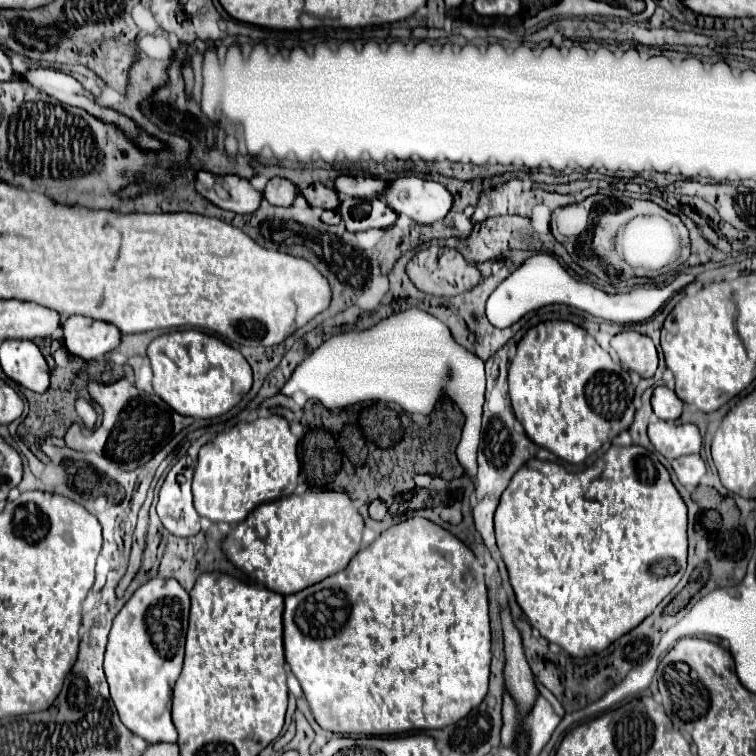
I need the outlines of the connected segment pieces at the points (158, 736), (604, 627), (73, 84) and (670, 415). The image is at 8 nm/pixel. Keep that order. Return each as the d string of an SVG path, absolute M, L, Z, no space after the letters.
M152 578L142 584L114 618L104 654L110 696L122 724L146 742L176 742L170 720L172 686L182 670L190 596L174 578Z
M610 446L590 468L584 472L568 472L564 466L554 462L544 462L538 458L528 460L510 480L508 488L502 492L500 504L494 514L494 532L496 532L496 544L502 554L502 560L506 564L510 584L514 588L516 600L522 608L522 612L528 616L530 624L540 632L542 638L546 638L550 644L560 646L564 652L568 652L574 658L598 654L604 648L608 648L614 640L618 640L622 634L636 628L646 616L654 612L654 608L660 604L664 596L672 592L672 588L678 584L686 570L686 504L682 502L678 490L674 488L666 468L660 464L658 456L642 446Z
M30 68L26 72L20 74L20 78L34 86L36 90L40 92L46 92L48 96L54 96L56 100L64 102L64 104L70 104L70 106L78 106L78 108L84 108L84 110L90 110L90 114L94 116L100 116L102 120L106 122L114 122L118 124L130 138L134 138L134 142L138 142L142 148L150 148L150 150L158 150L162 144L146 134L140 134L136 130L136 124L126 118L126 116L120 116L118 112L114 110L108 110L108 108L102 108L94 102L92 94L78 82L74 80L72 76L60 72L60 70L52 70L52 68Z
M658 386L652 394L652 408L660 420L678 420L682 414L682 400L674 394L674 390Z

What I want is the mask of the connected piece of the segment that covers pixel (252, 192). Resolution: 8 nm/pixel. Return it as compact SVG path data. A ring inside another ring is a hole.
M200 170L194 180L194 188L212 204L236 214L252 214L264 200L262 190L256 190L248 178L240 178L234 174L216 176Z

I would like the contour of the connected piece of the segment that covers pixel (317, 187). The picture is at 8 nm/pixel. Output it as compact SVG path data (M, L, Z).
M312 184L306 190L300 190L300 194L306 196L312 206L320 206L320 208L328 208L328 210L336 210L340 206L338 192L326 184Z

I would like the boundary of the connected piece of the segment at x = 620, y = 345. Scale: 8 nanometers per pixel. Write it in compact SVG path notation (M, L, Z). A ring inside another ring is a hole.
M626 330L626 332L616 334L610 346L614 348L620 362L628 370L638 372L642 378L654 376L658 368L658 354L656 354L654 342L648 336L638 334L634 330Z

